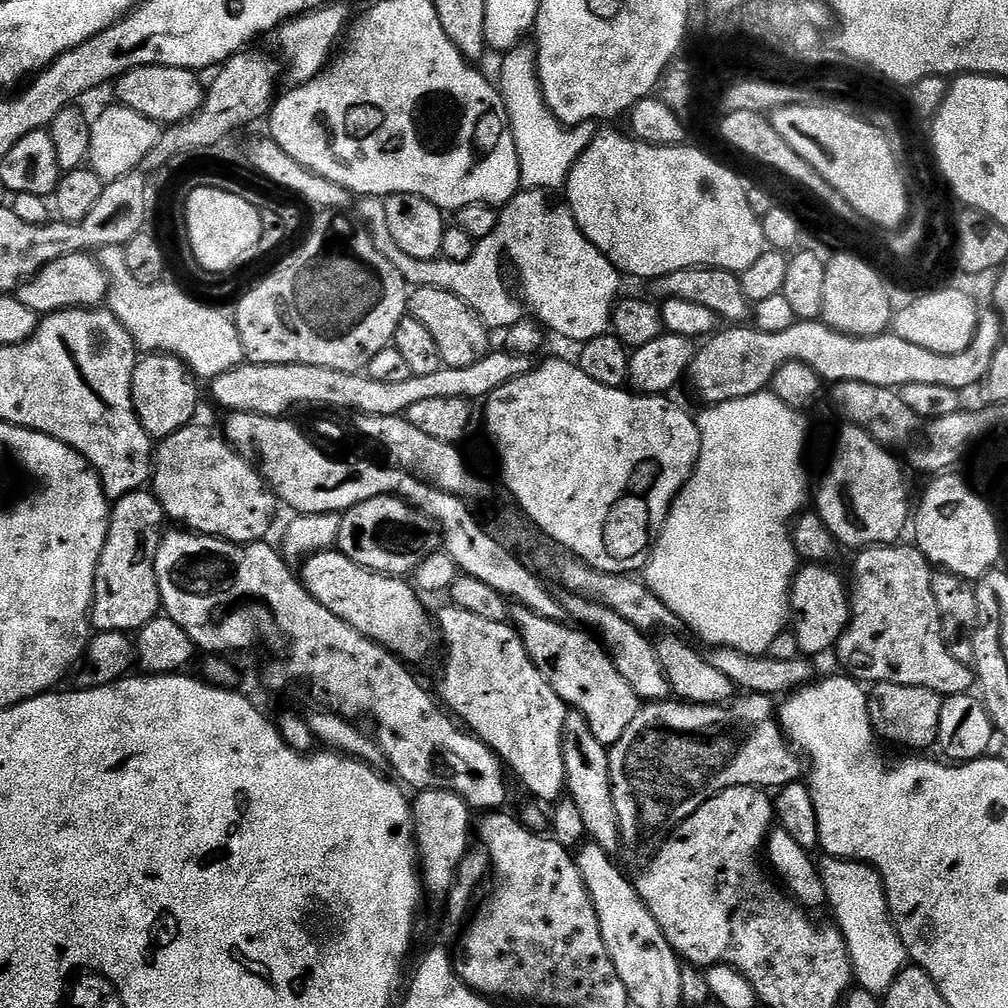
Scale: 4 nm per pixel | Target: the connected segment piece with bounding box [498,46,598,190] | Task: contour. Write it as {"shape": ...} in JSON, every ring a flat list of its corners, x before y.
{"shape":[[535,47,516,48,505,58,504,65,500,68,498,87,510,118,514,146,518,150,521,185,528,190,563,189,568,183,570,170,596,137,597,125,586,123,568,127,551,112,544,100,537,72]]}

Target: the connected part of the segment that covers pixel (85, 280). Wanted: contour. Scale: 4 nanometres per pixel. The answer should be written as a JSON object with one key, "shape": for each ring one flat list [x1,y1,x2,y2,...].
{"shape":[[88,252,70,254,50,262,32,279,25,280,18,288,22,306,30,306,37,314,64,312,68,308,98,308,108,298,108,275,99,259]]}

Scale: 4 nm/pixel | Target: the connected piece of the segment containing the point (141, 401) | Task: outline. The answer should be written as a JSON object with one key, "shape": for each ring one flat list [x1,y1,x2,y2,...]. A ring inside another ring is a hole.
{"shape":[[157,352,141,355,137,359,132,375,132,401,140,424,153,441,162,441,197,419,196,407,200,404,200,392,196,384,197,377,174,354]]}

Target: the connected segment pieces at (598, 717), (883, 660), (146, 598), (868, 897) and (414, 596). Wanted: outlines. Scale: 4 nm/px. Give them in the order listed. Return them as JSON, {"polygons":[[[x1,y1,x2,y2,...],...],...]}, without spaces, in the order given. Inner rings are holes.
{"polygons":[[[513,607,510,620,542,678,554,686,554,690,561,696,565,704,573,712,581,712,594,730,594,738,606,746,611,746,626,734,626,726,634,722,642,701,634,689,626,683,626,678,618,674,614,662,604,651,599,639,593,638,587,631,579,632,568,622,544,618,529,608]],[[904,543,877,544,874,548,855,553,856,577,850,580,852,617,836,643,834,655,840,659,844,667,841,669,847,675,868,686,886,682,894,682,898,686,922,686,945,698,971,693,974,688,973,669,950,654,944,644,944,633,940,631,940,611,938,602,934,602,932,589,933,565,928,563,919,548]],[[151,490,126,494,111,505,108,533,96,567,90,623,96,632,135,633,161,615,154,558,166,517]],[[825,855,823,859,819,861,818,867,824,898,827,907,832,907,836,915,835,927,844,936,852,959,855,983,870,994,883,997,890,990,894,978,898,978,898,974,909,963,909,958,902,938,896,934,896,927,892,925,882,878,869,864,857,864,830,855]],[[329,550,327,552,314,552,311,556,307,557,303,561,302,567,304,567,304,576,302,572,302,583,306,591,311,594,315,600,318,602,322,602,322,606,326,606,326,610,330,610,330,614,338,614,338,618,342,618,344,622,349,624,350,626,354,626,356,630,361,632,364,636,368,636,373,642,376,644,382,644,388,651,393,652,396,656,399,656,401,660,404,661,405,664,409,666,417,666,416,664,420,664,424,659,427,658,428,655,432,652,432,647,437,647,438,644,438,628,434,623,434,616,427,612,424,609,424,604,420,599,422,599,421,593,417,591,415,587,407,579,398,577,398,576,383,576,382,574,378,574,377,572,371,572,368,568,363,568,362,566,358,566,354,561,350,558,346,557,339,550]]]}

